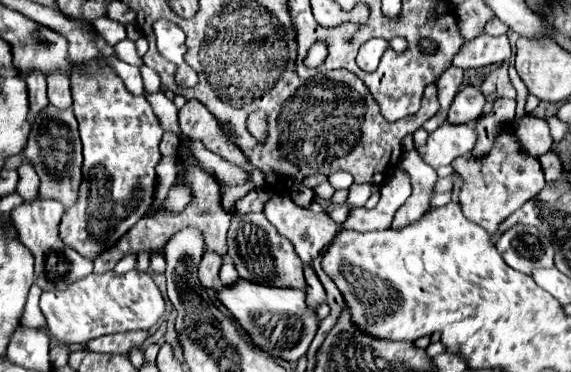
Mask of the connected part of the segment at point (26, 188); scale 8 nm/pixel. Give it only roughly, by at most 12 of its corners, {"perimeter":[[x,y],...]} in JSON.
{"perimeter":[[24,161],[18,171],[18,195],[32,203],[38,197],[38,177]]}

